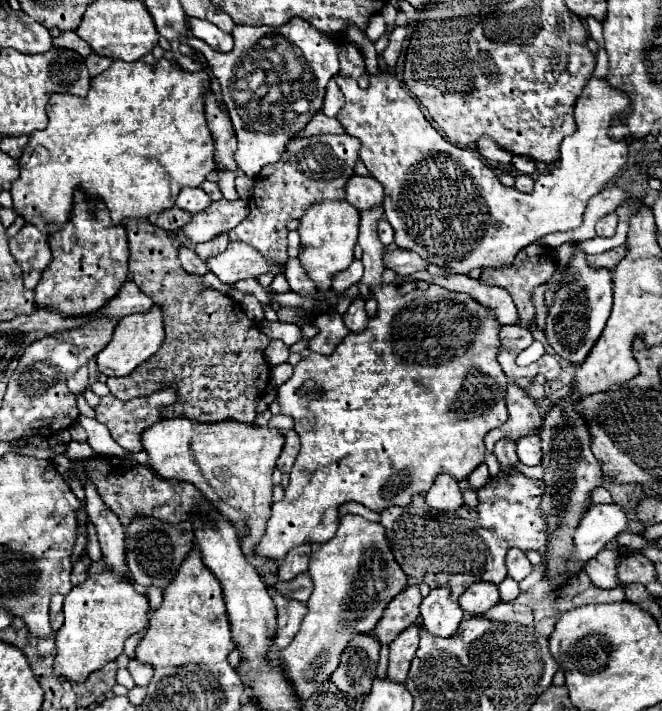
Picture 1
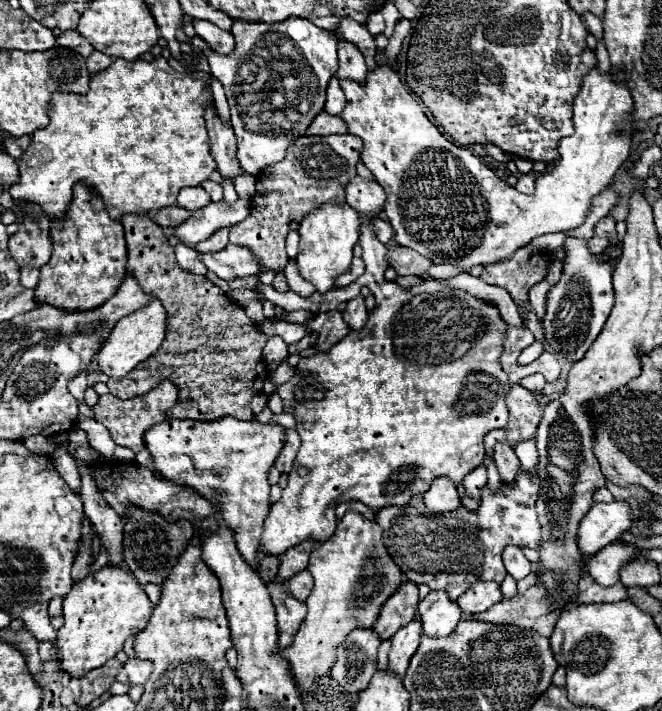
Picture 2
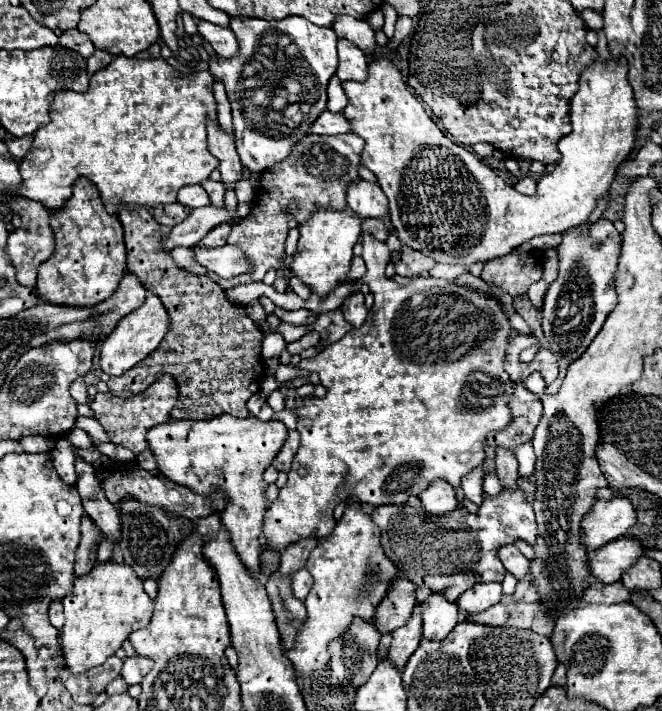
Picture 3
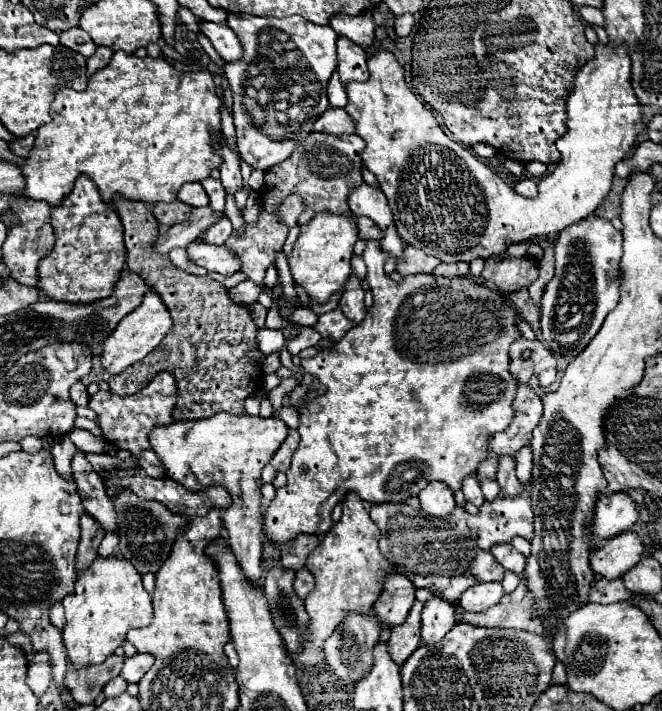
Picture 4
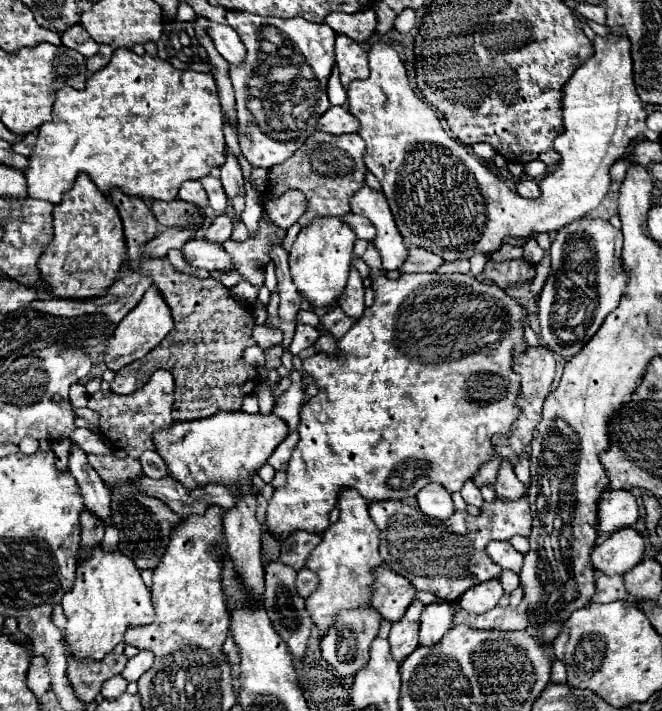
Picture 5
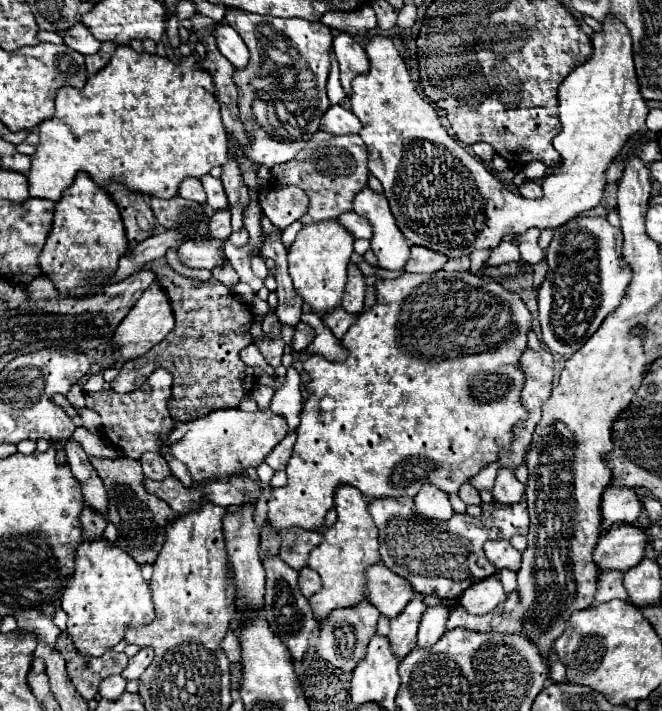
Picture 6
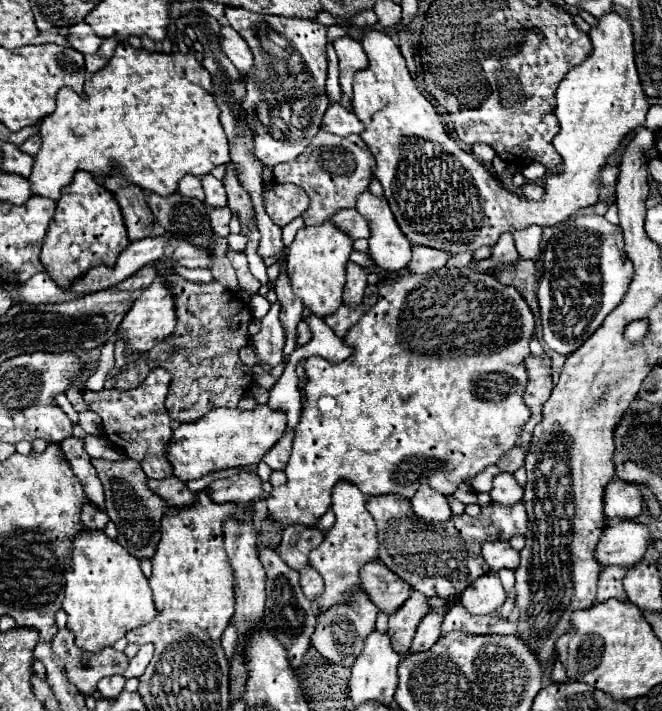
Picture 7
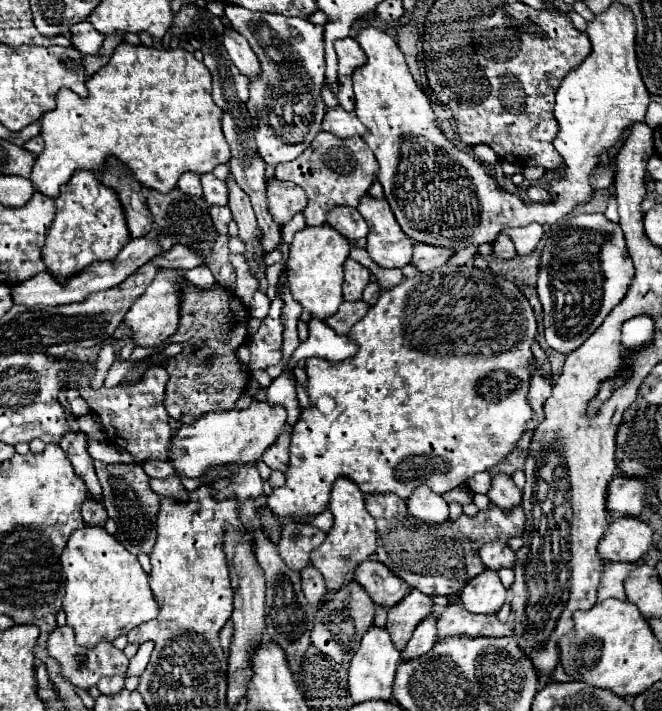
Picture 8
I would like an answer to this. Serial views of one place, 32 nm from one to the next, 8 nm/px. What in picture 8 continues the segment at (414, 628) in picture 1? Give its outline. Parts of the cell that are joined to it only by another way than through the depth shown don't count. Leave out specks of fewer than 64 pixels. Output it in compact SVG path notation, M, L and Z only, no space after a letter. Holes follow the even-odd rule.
M410 588L398 604L388 608L386 630L398 650L404 648L404 642L408 642L408 636L412 636L414 628L428 616L428 612L434 612L432 596L426 596L416 588Z

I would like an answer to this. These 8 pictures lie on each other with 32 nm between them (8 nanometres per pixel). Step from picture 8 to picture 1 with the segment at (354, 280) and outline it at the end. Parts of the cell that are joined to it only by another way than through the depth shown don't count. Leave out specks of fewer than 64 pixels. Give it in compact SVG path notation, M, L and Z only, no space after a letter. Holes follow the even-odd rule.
M358 296L356 300L352 300L352 304L348 306L346 314L344 314L344 324L352 330L352 332L360 332L366 328L368 324L368 314L364 310L364 300Z

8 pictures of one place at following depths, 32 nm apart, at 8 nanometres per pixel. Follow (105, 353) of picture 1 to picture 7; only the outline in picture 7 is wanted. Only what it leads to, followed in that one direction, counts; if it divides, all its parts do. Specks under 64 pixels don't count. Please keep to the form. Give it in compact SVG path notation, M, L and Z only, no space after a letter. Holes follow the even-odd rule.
M158 274L156 280L142 292L142 296L132 304L130 312L124 316L124 320L120 324L120 332L122 332L122 338L126 340L126 348L130 352L134 352L134 350L146 352L146 350L154 348L156 344L160 344L164 338L168 338L174 332L174 328L176 328L174 296L172 296L172 290L170 290L164 274Z

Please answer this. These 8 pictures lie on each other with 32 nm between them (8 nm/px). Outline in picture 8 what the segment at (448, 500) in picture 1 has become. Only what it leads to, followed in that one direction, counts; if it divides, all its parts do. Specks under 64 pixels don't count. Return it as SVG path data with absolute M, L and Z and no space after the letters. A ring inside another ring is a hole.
M428 486L416 488L408 498L406 506L408 506L408 516L416 520L422 520L428 524L448 520L448 504L440 494L434 494Z

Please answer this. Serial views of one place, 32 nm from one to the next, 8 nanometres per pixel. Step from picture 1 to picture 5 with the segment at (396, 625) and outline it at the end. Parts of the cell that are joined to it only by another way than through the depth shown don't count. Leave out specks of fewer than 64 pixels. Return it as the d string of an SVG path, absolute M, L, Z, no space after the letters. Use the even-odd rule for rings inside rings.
M376 566L374 572L374 584L372 584L372 608L380 612L382 618L394 622L404 614L404 608L414 600L416 590L404 576L398 576L390 568Z

